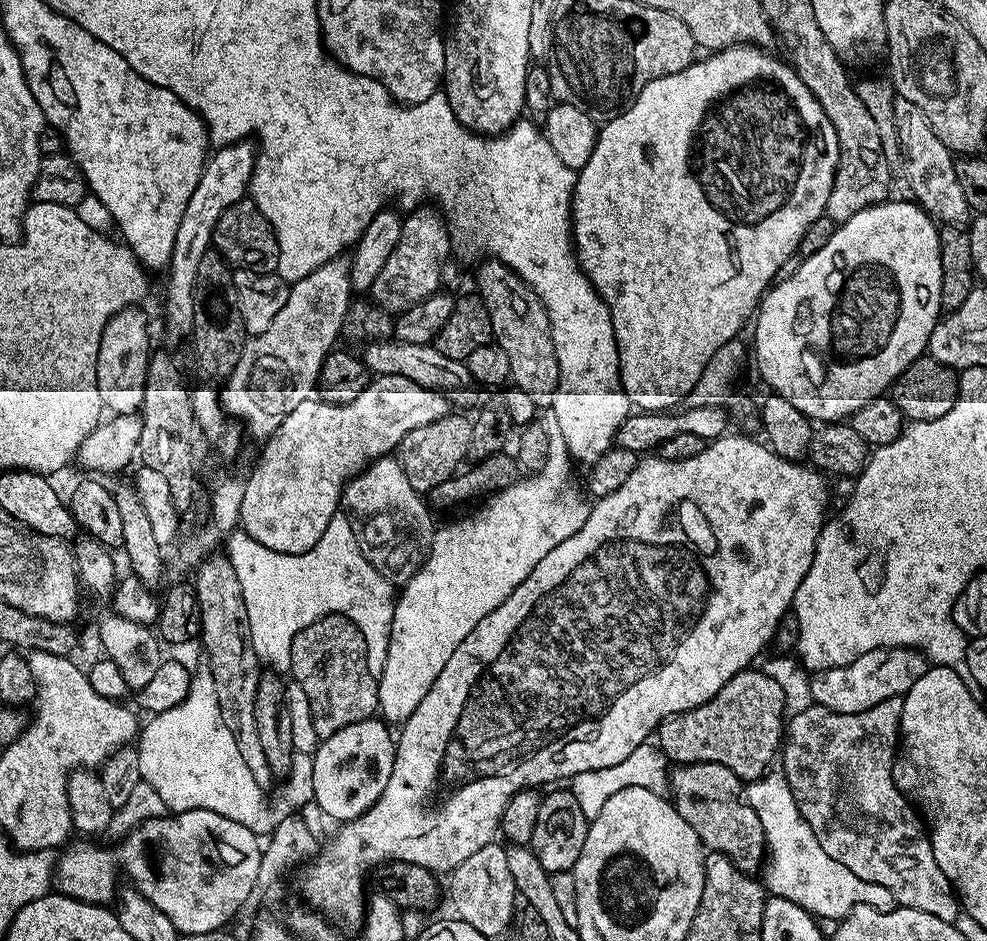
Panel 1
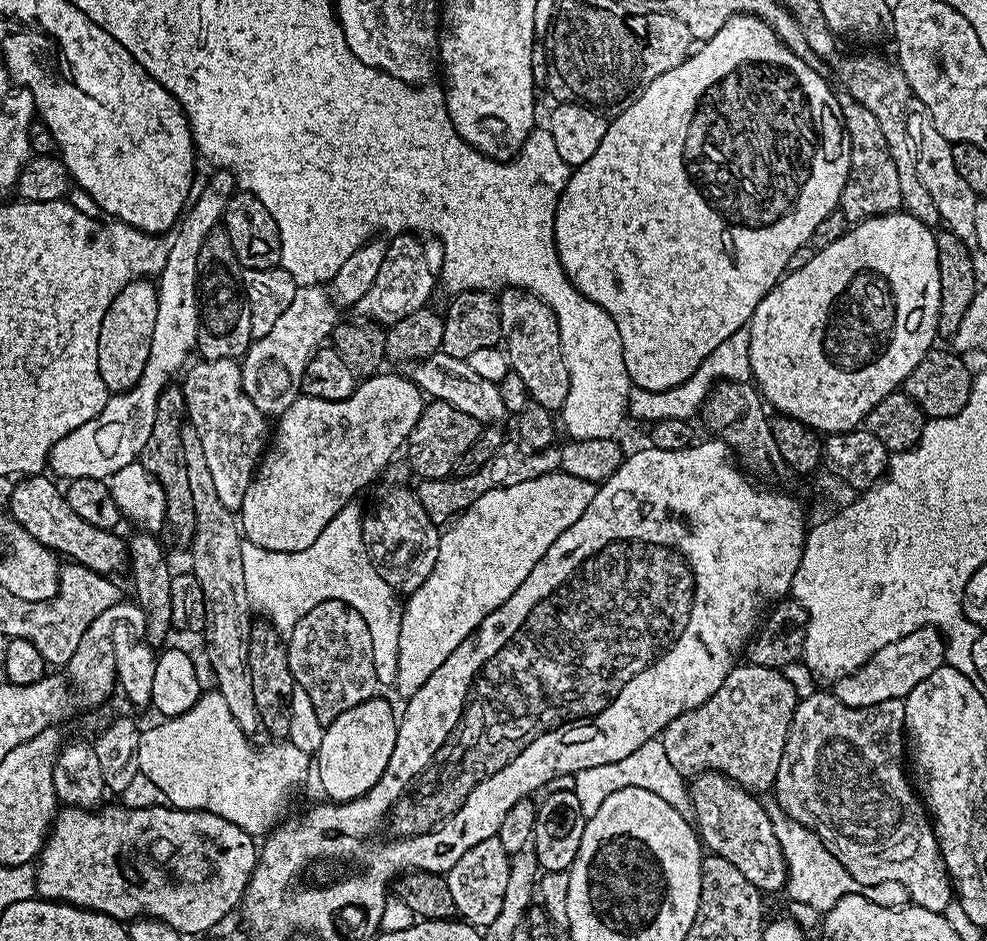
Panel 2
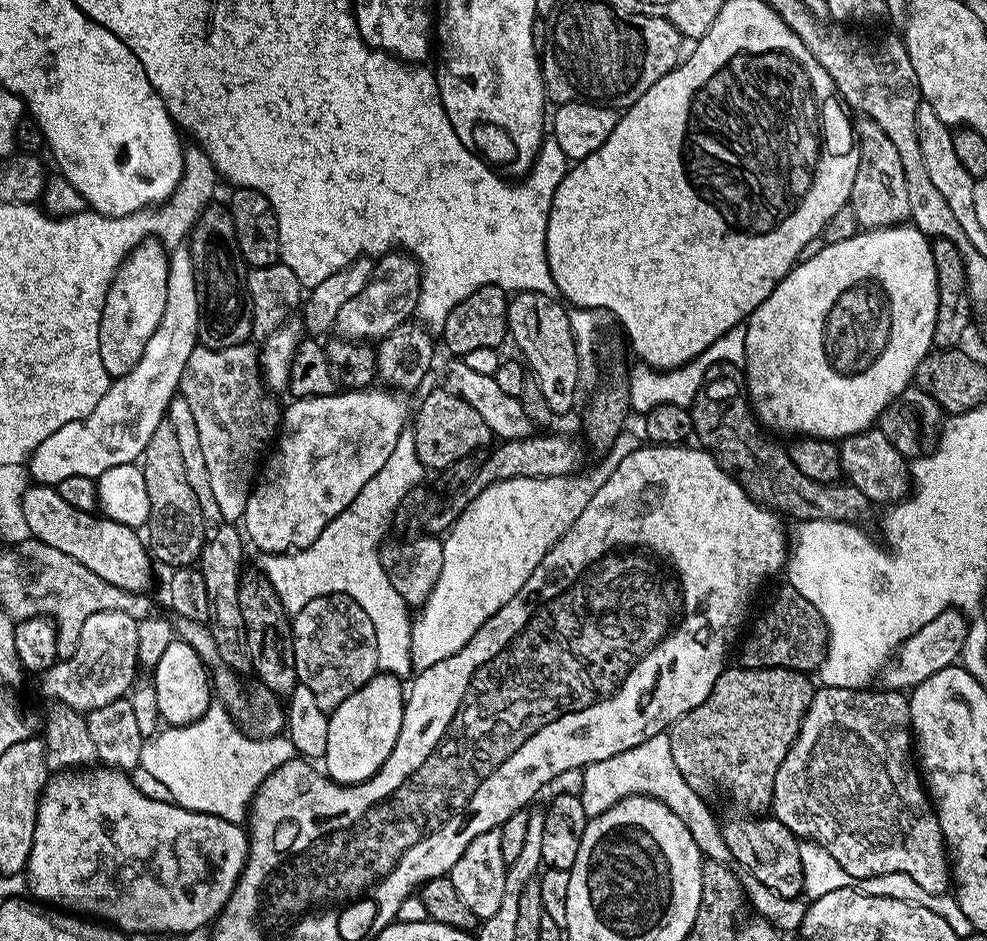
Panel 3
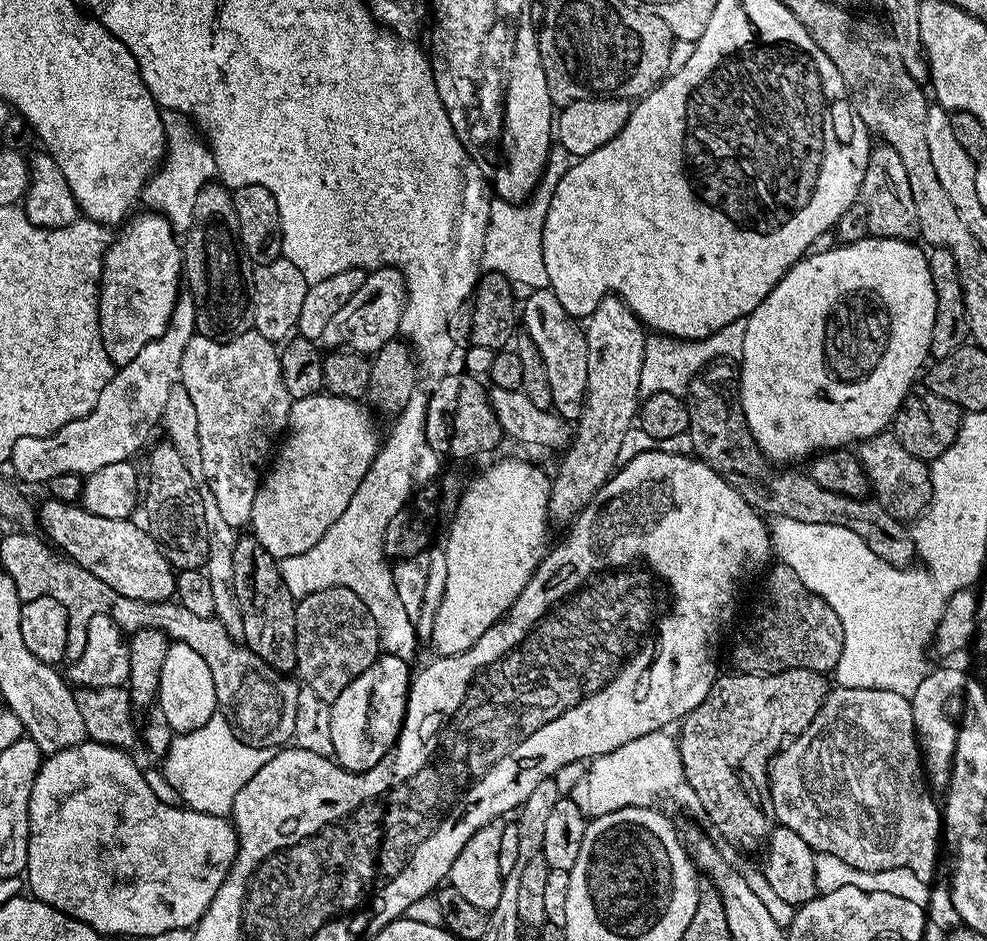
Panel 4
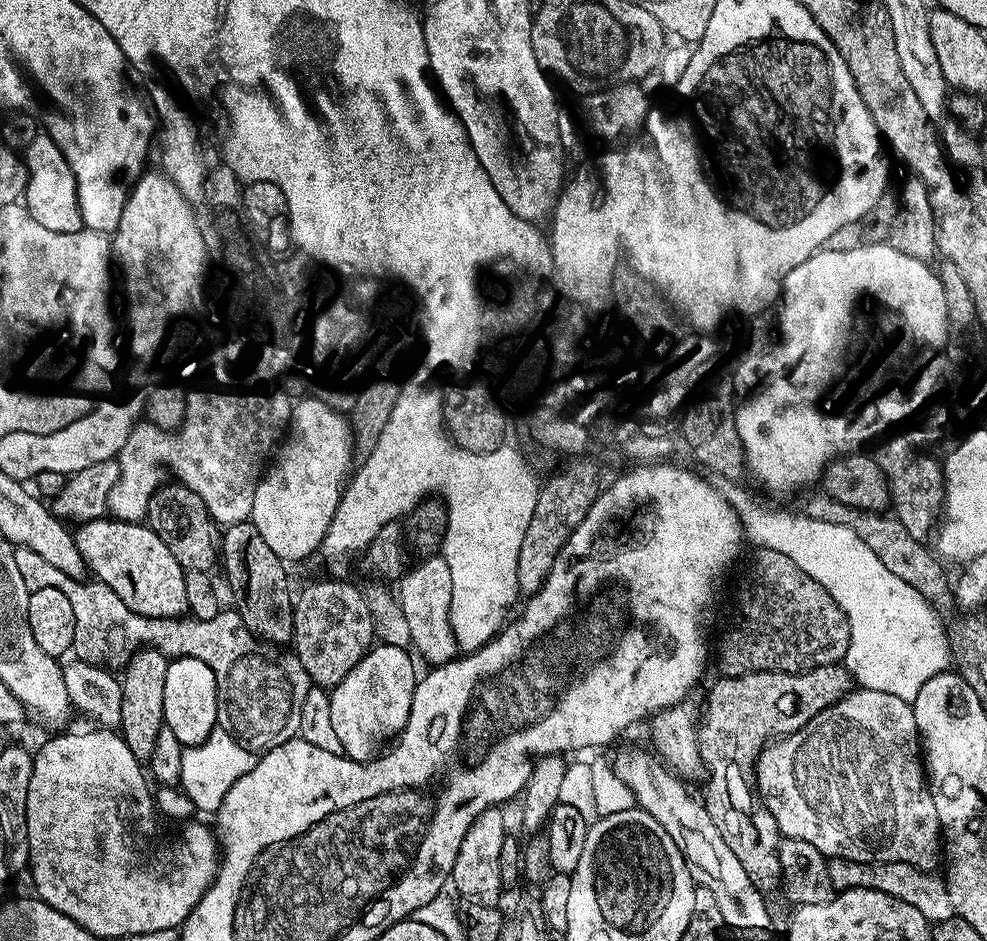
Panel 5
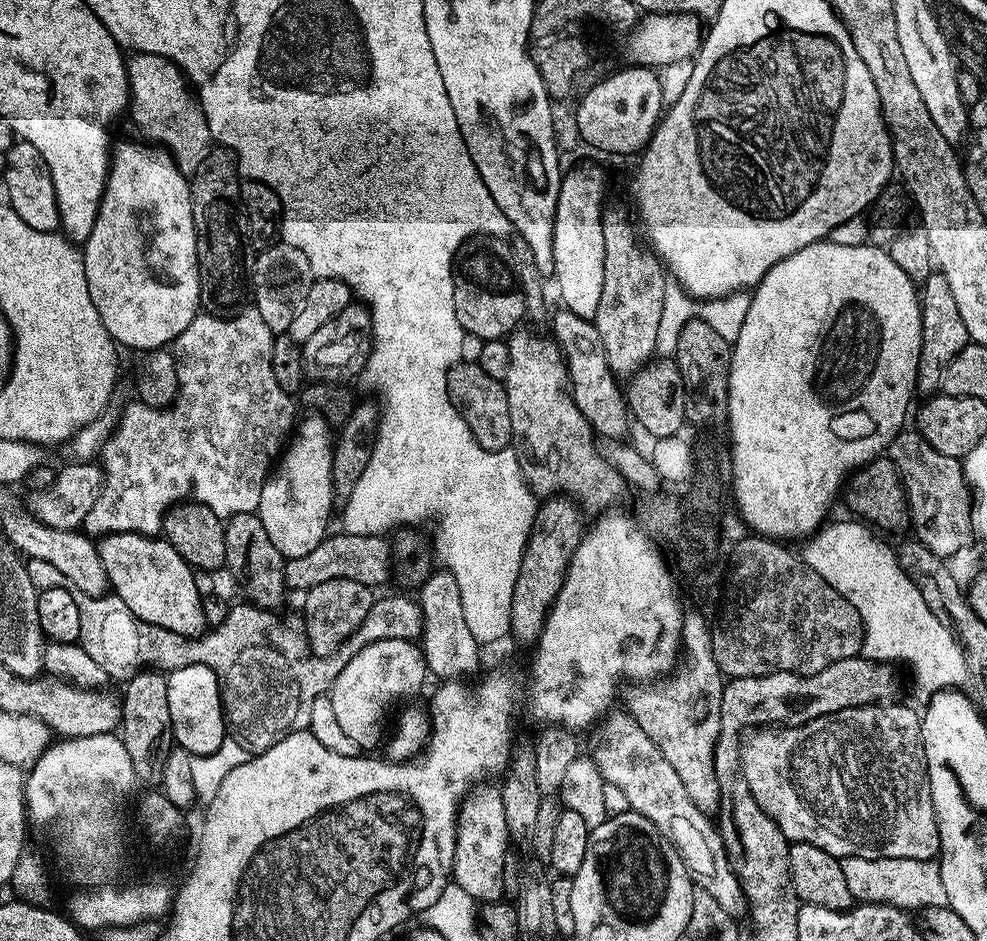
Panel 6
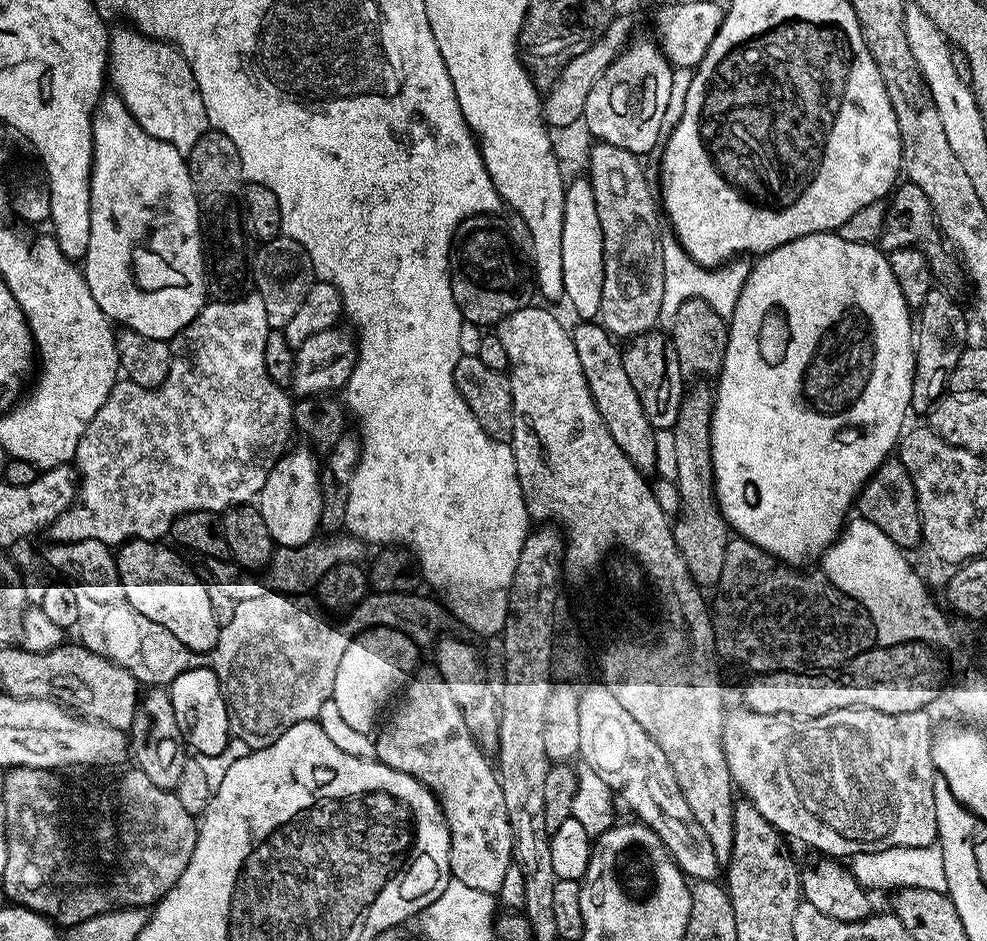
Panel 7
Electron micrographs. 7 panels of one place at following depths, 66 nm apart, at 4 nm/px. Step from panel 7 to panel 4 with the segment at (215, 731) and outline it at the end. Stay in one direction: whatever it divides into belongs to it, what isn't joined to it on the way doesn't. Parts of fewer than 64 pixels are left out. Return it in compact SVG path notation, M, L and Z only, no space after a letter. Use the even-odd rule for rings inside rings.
M172 642L166 654L156 697L159 708L175 733L184 735L207 727L216 714L214 678L198 652L182 642Z

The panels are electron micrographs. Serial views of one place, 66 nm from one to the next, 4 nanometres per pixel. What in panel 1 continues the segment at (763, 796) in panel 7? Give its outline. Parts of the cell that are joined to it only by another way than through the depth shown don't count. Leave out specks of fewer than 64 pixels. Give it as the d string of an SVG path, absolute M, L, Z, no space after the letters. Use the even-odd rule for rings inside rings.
M892 697L862 713L834 713L819 706L802 710L786 724L782 771L802 818L810 824L810 830L814 830L822 850L826 850L831 860L842 862L850 874L866 882L878 882L878 886L889 888L899 907L922 910L926 914L934 914L934 918L955 924L962 912L961 901L946 874L942 874L938 862L934 862L932 842L925 825L924 828L920 825L917 809L910 803L909 797L896 787L892 777L903 705L901 697Z

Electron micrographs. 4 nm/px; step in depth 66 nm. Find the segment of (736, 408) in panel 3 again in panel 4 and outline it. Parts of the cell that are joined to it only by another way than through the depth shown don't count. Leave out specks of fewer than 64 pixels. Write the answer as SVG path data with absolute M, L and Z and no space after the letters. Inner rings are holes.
M714 359L693 378L688 405L688 433L695 459L714 470L757 512L771 518L794 518L794 522L814 522L826 526L846 526L854 530L882 562L895 568L908 568L917 559L916 544L909 529L874 498L838 494L818 486L807 471L795 472L792 466L777 466L769 461L752 436L746 414L740 405L740 368L737 361Z

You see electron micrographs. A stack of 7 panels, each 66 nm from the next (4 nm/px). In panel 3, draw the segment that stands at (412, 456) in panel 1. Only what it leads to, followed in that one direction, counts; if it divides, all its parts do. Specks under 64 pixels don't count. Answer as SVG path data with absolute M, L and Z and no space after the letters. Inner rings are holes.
M437 386L428 397L420 404L420 409L415 409L414 424L411 429L414 446L420 461L425 469L441 470L457 462L463 456L470 455L477 449L483 449L487 440L493 439L492 432L486 422L482 420L478 411L461 397L448 393L443 386Z

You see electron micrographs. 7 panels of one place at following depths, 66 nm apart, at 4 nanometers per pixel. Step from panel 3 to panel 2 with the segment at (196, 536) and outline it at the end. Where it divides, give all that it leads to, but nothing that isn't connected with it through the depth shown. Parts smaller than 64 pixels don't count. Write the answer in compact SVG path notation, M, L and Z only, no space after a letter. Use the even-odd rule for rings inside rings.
M183 387L164 388L158 398L158 414L154 414L154 430L150 430L150 438L146 438L146 446L140 452L139 463L143 464L144 469L150 474L154 474L154 478L158 478L162 494L166 494L163 539L176 548L187 549L196 533L196 515L194 497L190 495L190 481L186 475L186 458L182 455L182 430L185 426Z

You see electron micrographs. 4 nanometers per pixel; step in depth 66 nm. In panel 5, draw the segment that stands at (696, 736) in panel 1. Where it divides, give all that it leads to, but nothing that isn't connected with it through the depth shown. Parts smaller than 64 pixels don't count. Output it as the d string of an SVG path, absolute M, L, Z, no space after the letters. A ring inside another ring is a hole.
M840 664L809 672L755 672L721 681L709 690L708 705L698 720L698 746L706 773L702 803L731 853L742 862L750 882L760 892L771 894L780 888L782 835L757 789L756 759L770 738L798 731L822 710L844 699L853 691L854 681ZM724 720L729 720L728 740L724 740Z

